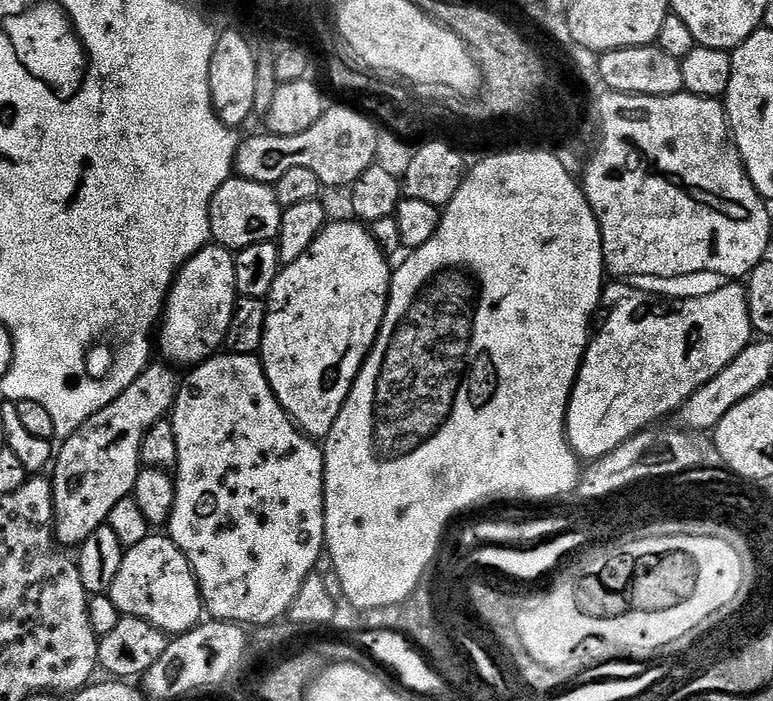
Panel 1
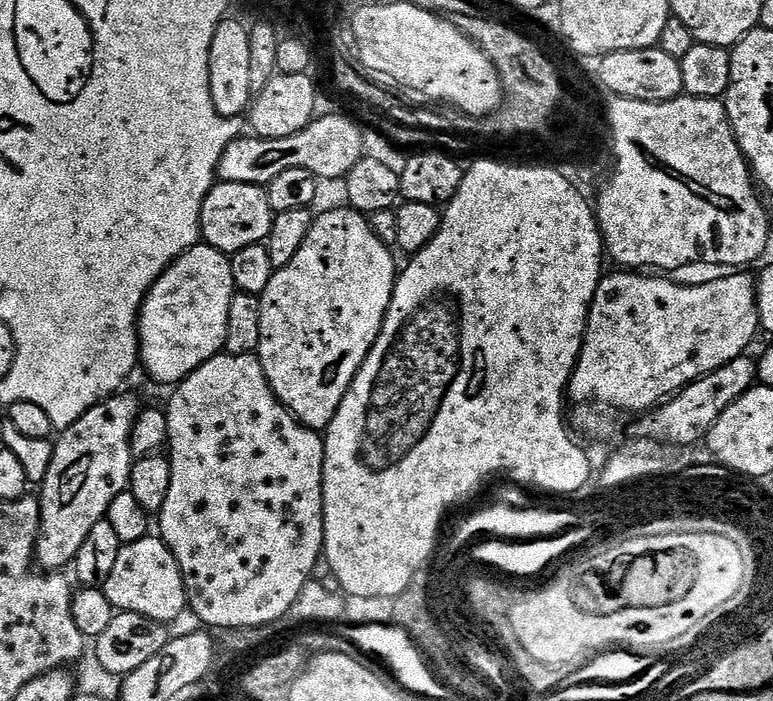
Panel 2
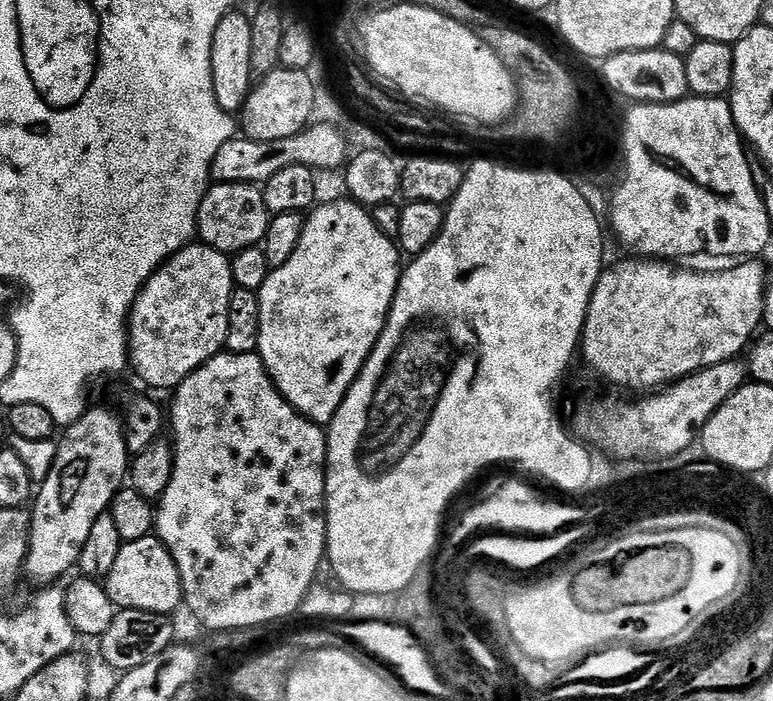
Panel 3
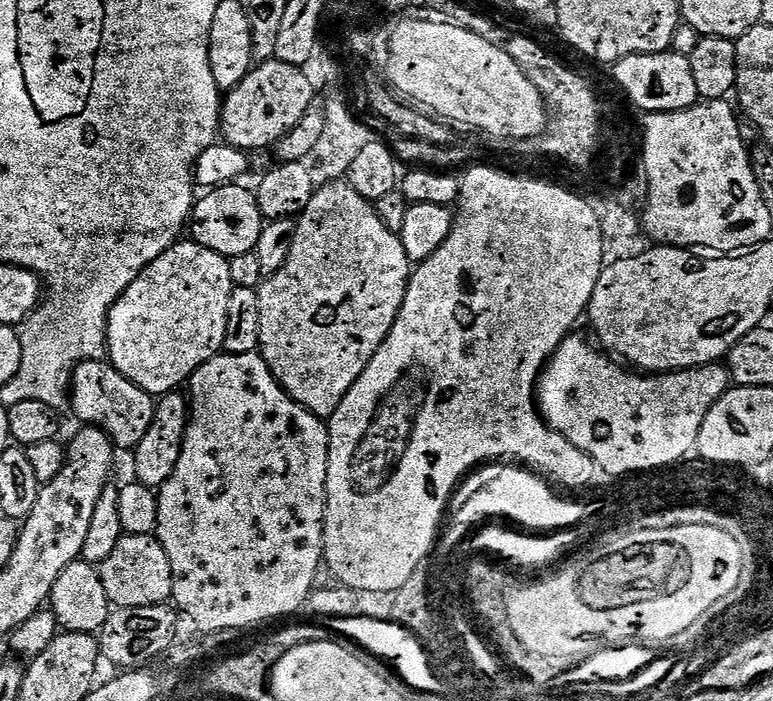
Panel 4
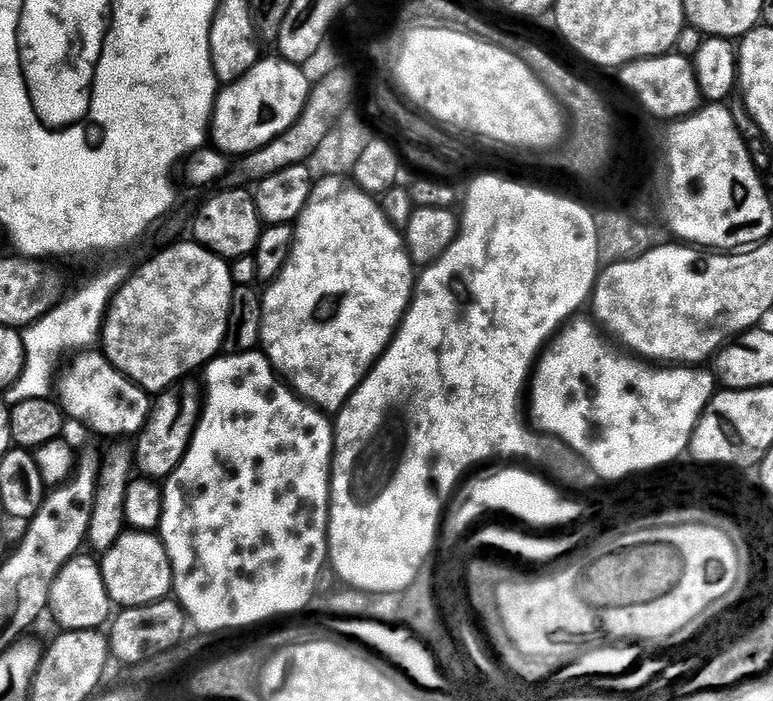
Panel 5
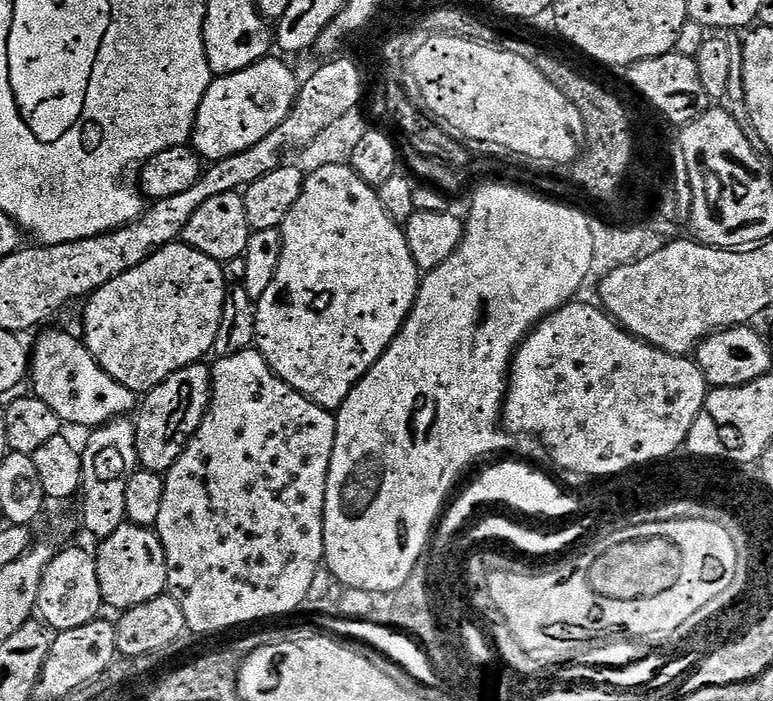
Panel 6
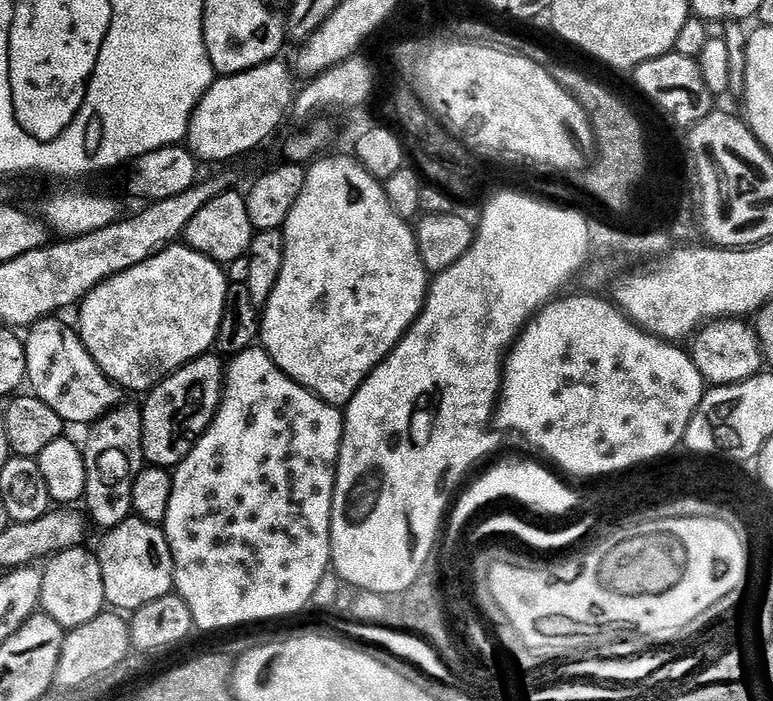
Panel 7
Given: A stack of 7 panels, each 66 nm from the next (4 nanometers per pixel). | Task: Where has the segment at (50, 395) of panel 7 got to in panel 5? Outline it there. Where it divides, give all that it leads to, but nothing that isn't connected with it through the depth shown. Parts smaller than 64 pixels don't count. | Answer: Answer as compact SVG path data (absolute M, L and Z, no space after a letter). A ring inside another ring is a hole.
M84 350L73 356L76 357L69 362L64 373L59 373L54 384L54 392L65 417L69 421L77 420L85 424L100 436L112 436L108 438L132 438L140 433L152 412L153 397L143 392L133 380L123 376L104 357L103 351Z

